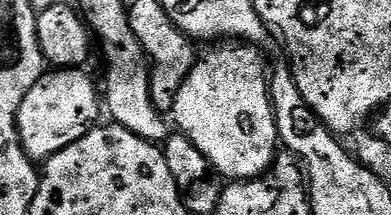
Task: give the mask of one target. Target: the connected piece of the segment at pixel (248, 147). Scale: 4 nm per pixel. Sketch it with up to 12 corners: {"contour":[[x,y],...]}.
{"contour":[[210,48],[172,123],[214,172],[258,179],[279,152],[265,60]]}

